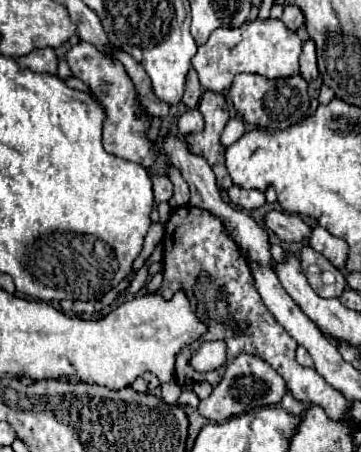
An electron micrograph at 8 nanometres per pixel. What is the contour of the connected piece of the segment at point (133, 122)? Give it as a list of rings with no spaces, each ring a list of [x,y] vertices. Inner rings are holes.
[[[78,43],[70,49],[70,53],[66,53],[66,61],[74,73],[74,77],[78,77],[80,81],[84,81],[90,91],[92,97],[102,105],[102,109],[106,111],[106,119],[104,119],[104,149],[116,157],[122,157],[126,161],[138,163],[142,167],[150,167],[154,163],[154,145],[146,139],[146,129],[148,125],[148,117],[138,119],[134,115],[136,111],[136,93],[134,93],[134,83],[130,81],[126,69],[122,63],[114,63],[112,59],[104,57],[92,43]]]

